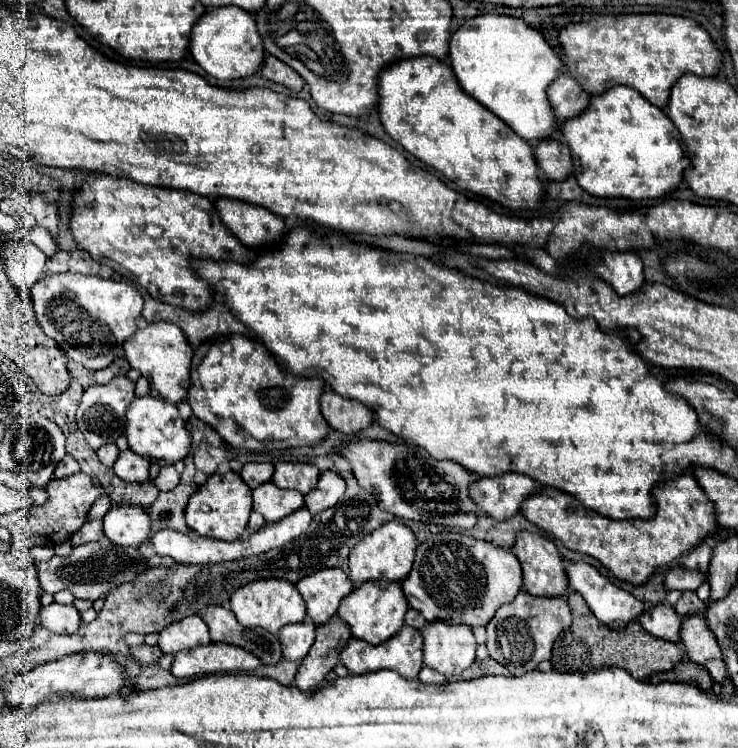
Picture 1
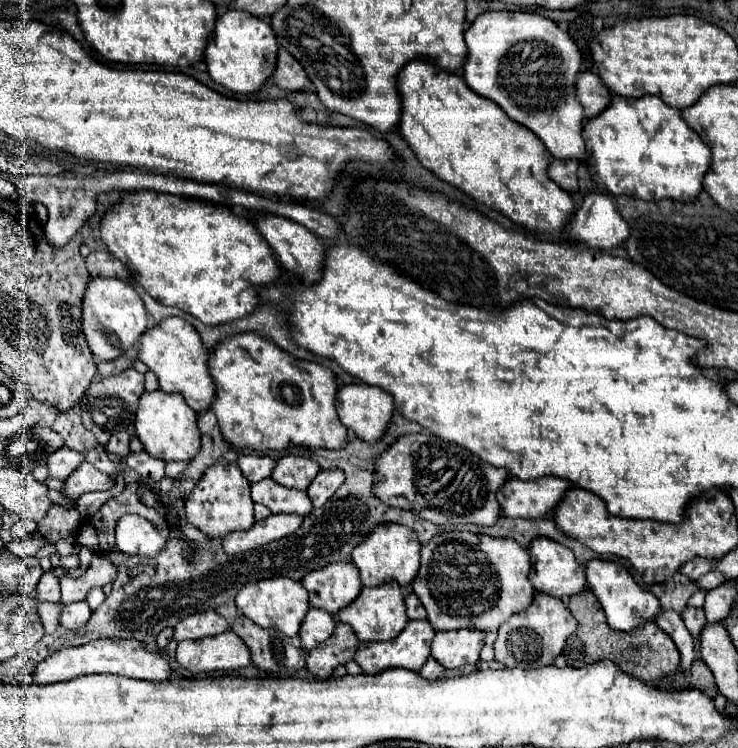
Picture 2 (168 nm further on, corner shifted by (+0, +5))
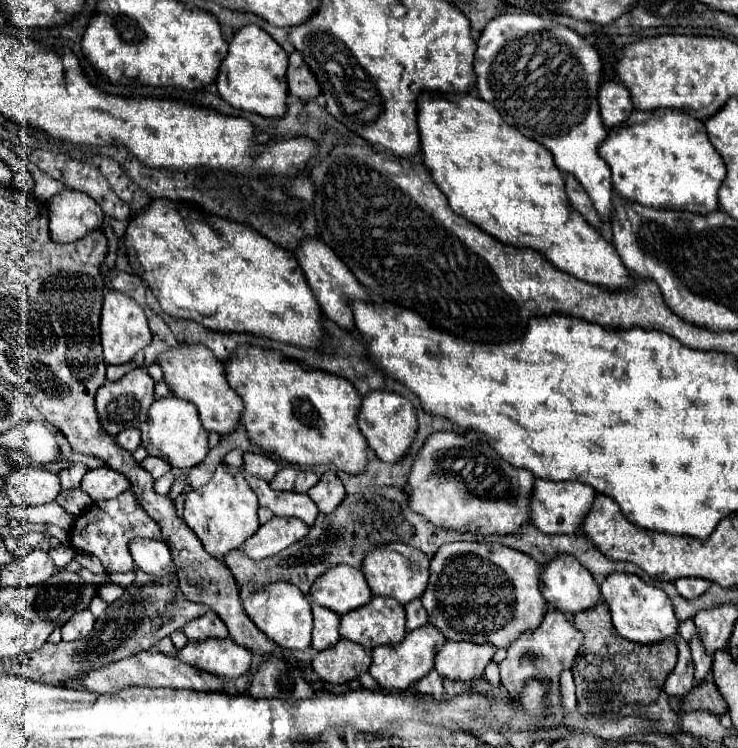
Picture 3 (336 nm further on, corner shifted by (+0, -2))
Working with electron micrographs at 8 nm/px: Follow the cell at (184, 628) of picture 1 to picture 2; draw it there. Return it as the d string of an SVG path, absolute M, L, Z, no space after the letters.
M202 611L202 613L194 613L186 619L182 619L174 627L174 639L176 641L204 639L204 637L220 635L226 629L228 629L228 621L224 617L216 615L216 611Z

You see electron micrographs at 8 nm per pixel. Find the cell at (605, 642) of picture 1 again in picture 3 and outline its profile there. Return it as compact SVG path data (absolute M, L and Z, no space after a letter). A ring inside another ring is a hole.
M606 602L596 604L574 616L576 628L584 632L584 642L580 654L574 662L574 680L576 680L576 696L578 696L578 712L580 716L606 716L610 712L620 712L624 704L652 704L658 700L666 676L674 670L678 660L678 648L674 640L644 646L636 642L628 642L616 634L616 628L610 620L610 610ZM604 682L604 698L588 698L594 696L594 686Z

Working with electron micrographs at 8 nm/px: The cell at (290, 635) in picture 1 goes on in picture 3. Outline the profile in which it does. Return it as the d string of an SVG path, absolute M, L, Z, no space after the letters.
M312 604L314 614L314 632L312 632L312 648L326 650L328 646L334 646L340 640L340 616L326 606Z

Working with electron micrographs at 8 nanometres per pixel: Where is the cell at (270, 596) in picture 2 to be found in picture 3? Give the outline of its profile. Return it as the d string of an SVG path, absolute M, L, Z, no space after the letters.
M274 582L264 586L262 590L250 594L244 602L244 610L250 620L278 646L286 650L306 650L312 644L312 612L310 602L298 590L298 586L288 582Z

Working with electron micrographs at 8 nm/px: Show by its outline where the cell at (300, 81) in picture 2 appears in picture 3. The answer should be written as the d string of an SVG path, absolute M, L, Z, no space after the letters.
M294 52L290 56L288 66L288 90L292 96L302 100L312 100L320 96L320 84L316 82L314 74L310 72L308 64L304 62L300 52Z

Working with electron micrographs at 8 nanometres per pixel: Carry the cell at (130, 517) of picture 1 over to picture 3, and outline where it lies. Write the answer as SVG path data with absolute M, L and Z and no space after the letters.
M134 538L130 542L130 554L140 570L152 576L166 576L174 572L174 562L170 556L170 548L166 542Z

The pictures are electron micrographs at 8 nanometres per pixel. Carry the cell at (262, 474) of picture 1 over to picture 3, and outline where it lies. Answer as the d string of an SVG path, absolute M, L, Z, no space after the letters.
M246 452L244 454L244 470L270 482L274 478L274 474L278 472L278 464L270 456L266 456L266 454Z

